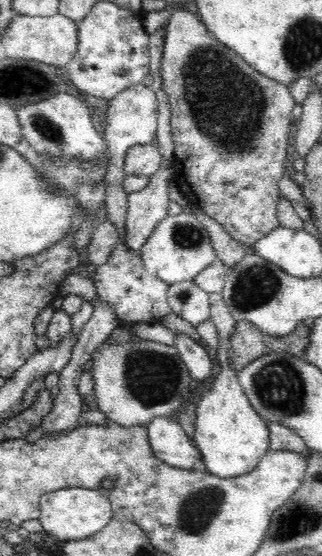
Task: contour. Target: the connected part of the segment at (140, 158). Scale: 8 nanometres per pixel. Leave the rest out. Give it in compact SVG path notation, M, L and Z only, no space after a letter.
M139 144L127 150L124 158L124 171L127 175L151 176L162 163L163 153L159 147L149 144Z

